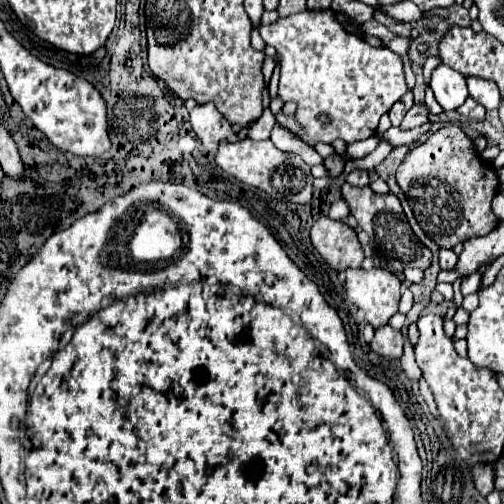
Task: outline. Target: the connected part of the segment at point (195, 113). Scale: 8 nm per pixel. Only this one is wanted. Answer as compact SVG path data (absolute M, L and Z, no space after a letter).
M213 102L199 104L191 110L191 126L207 152L217 150L221 140L237 142L237 136L235 136L231 124L213 106Z

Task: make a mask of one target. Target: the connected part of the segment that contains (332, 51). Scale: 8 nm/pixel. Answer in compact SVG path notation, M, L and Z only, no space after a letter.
M305 10L279 18L273 24L261 24L259 28L265 44L277 50L281 60L281 78L279 78L279 98L283 102L297 102L295 120L301 130L315 142L335 142L337 138L345 142L359 142L375 134L379 118L391 110L391 106L407 92L403 60L399 54L367 44L361 36L351 34L337 20L335 10Z

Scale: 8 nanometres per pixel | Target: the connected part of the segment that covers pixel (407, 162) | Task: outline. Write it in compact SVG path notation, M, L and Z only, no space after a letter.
M457 124L439 128L423 144L411 148L397 170L397 184L405 192L409 206L413 208L413 214L423 232L441 248L455 248L457 244L463 244L473 236L485 236L499 224L497 216L491 212L491 200L499 192L499 180L495 168L479 158L473 140L467 138L461 126Z

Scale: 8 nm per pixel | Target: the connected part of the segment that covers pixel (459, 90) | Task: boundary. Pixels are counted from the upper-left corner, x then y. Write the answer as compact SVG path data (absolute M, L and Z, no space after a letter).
M445 64L435 68L431 76L431 88L435 92L437 102L443 106L443 110L459 108L459 104L463 104L469 96L465 78Z

